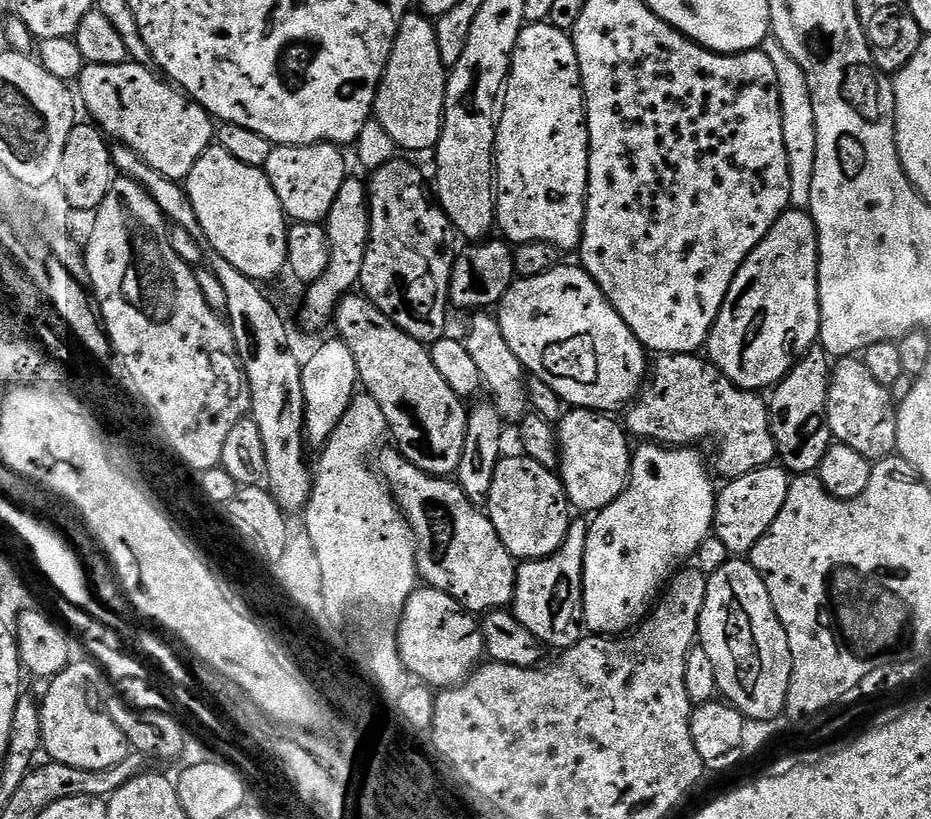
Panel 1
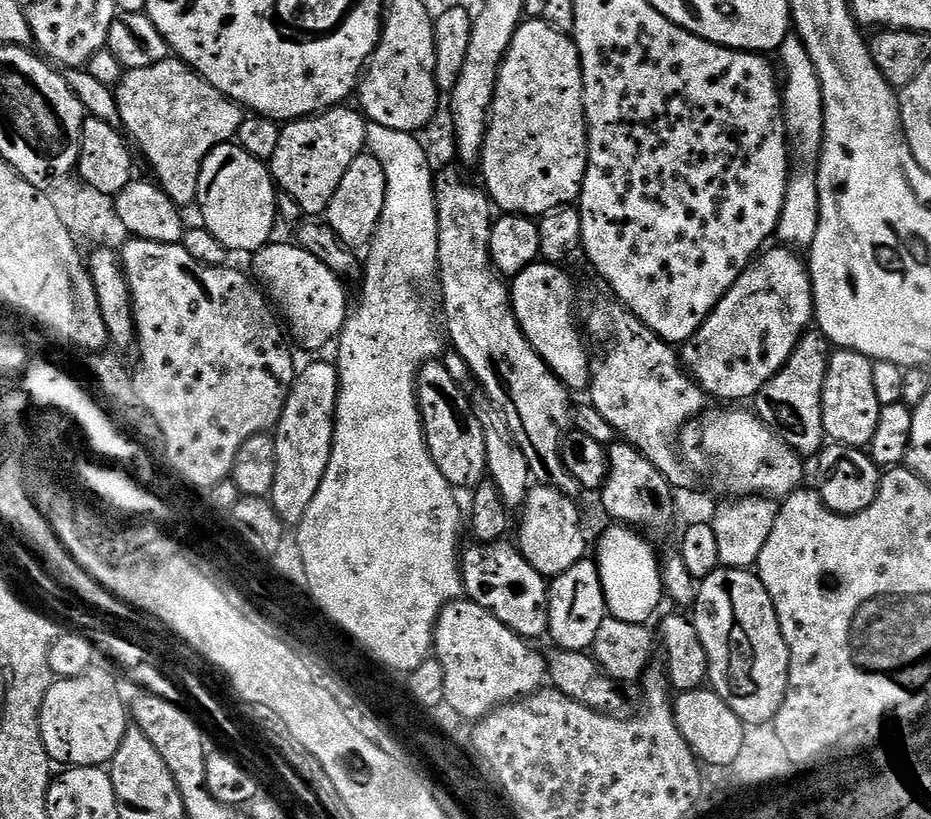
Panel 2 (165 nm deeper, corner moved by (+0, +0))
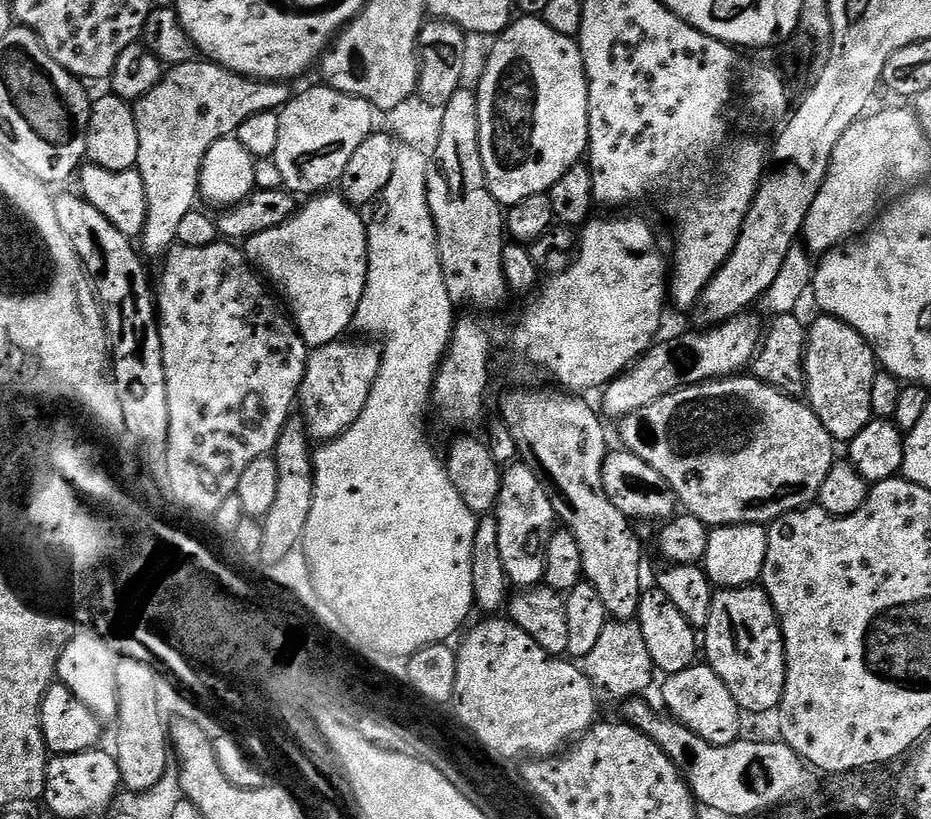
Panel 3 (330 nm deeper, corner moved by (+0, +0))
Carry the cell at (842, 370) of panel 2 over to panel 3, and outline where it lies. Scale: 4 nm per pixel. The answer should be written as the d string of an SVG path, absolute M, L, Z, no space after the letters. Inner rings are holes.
M817 315L813 324L807 325L808 345L804 351L804 387L806 403L826 426L832 439L849 442L874 419L870 406L870 390L878 371L874 350L846 322L833 316Z

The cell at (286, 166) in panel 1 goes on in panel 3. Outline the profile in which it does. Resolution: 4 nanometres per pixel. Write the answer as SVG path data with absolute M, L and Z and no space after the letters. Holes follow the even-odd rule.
M327 86L319 87L308 88L301 96L300 93L293 95L292 99L279 109L278 150L274 159L282 174L284 188L300 198L311 198L335 189L350 162L350 157L374 131L374 125L372 125L374 109L367 100L350 94L342 94Z

